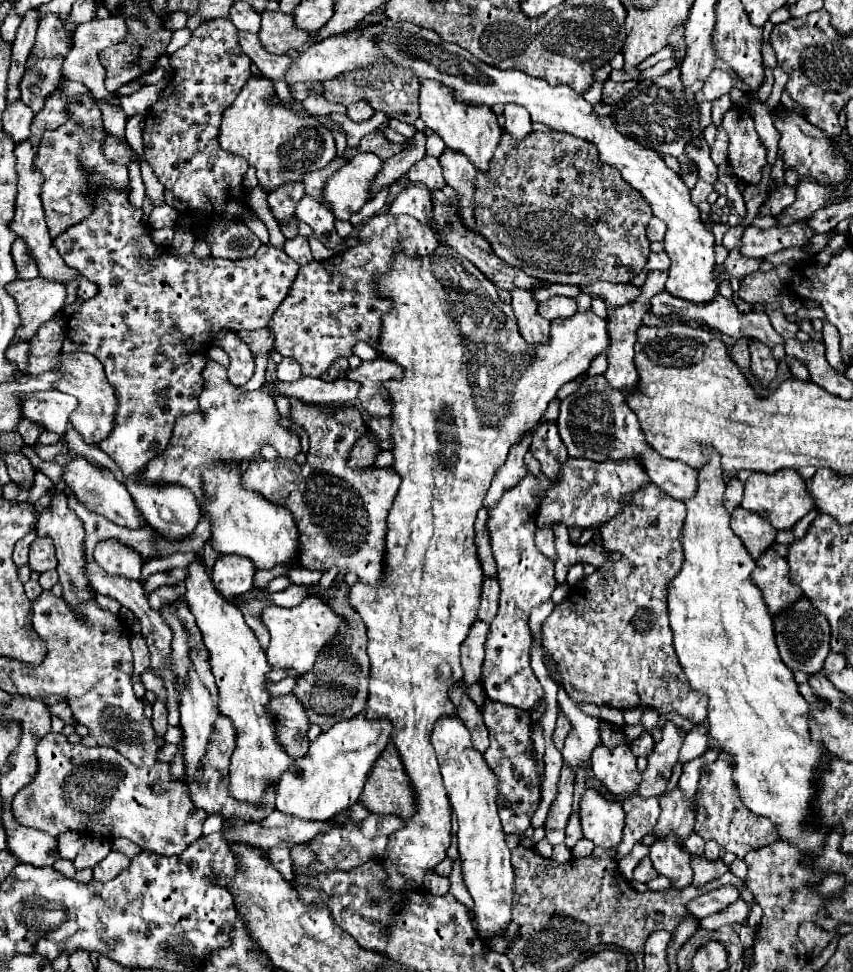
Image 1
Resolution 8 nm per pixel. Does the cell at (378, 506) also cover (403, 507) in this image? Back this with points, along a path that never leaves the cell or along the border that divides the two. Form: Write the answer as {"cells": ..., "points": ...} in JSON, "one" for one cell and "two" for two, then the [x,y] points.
{"cells":"two","points":[[359,580],[371,586],[377,586],[383,577],[387,518],[401,483],[400,476],[390,468],[387,468]]}

